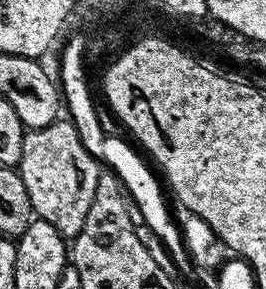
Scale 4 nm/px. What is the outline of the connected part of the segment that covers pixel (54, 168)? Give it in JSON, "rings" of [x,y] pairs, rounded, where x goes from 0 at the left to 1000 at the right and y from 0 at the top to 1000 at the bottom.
{"rings":[[[252,412],[90,457],[64,574],[94,661],[109,661],[128,747],[199,772],[244,827],[278,827],[320,785],[320,744],[335,744],[335,702],[350,702],[380,595],[376,561],[365,543],[357,561],[353,536],[312,505],[293,457],[301,450]]]}

